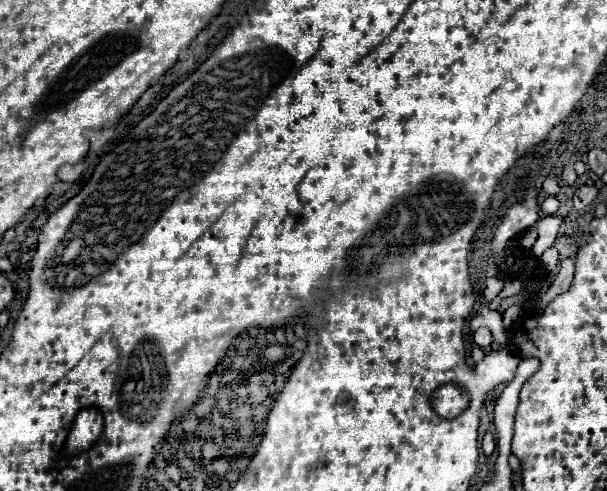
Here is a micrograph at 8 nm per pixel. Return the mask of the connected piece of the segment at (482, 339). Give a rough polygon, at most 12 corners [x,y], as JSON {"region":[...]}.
{"region":[[489,328],[475,330],[473,340],[483,350],[491,346]]}

